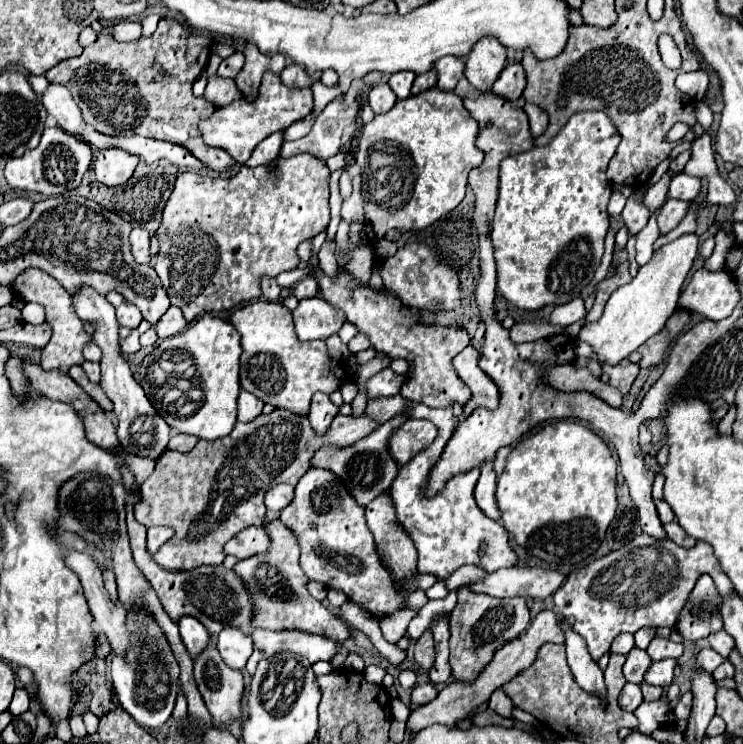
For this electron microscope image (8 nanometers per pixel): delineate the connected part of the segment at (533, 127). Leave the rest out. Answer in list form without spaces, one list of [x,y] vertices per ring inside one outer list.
[[[526,104],[524,112],[530,118],[530,132],[532,132],[532,136],[536,138],[536,136],[544,134],[546,128],[548,128],[548,114],[542,108],[534,106],[534,104]]]

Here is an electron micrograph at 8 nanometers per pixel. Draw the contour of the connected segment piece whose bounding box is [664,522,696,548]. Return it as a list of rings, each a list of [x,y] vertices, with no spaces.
[[[670,522],[670,524],[666,524],[666,526],[664,526],[664,530],[666,530],[668,538],[670,538],[672,542],[676,542],[678,546],[692,548],[692,546],[696,544],[696,540],[694,540],[694,538],[690,538],[690,536],[682,530],[682,526],[680,526],[678,522]]]

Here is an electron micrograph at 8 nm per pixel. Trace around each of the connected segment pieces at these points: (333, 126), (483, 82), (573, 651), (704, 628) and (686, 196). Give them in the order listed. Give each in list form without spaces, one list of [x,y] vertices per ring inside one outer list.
[[[332,100],[316,118],[310,134],[306,138],[294,140],[290,144],[282,144],[278,158],[298,156],[300,152],[310,152],[312,156],[326,160],[334,156],[340,148],[340,136],[348,124],[354,122],[358,114],[360,102],[346,106],[344,100]]]
[[[484,36],[476,42],[472,52],[466,58],[466,72],[464,76],[468,82],[478,88],[480,92],[488,92],[494,80],[506,66],[506,48],[494,38]]]
[[[564,618],[564,632],[566,632],[566,654],[568,654],[568,666],[578,682],[578,686],[594,696],[598,696],[602,702],[606,702],[606,684],[604,684],[604,674],[598,668],[598,664],[590,658],[586,650],[584,638],[580,638],[566,622]]]
[[[704,574],[698,578],[692,594],[688,596],[684,608],[680,610],[676,630],[684,640],[696,642],[702,638],[708,638],[712,632],[718,632],[724,628],[720,620],[720,600],[714,580]]]
[[[680,172],[672,178],[670,182],[670,190],[668,196],[670,198],[678,198],[678,200],[688,200],[692,202],[700,192],[700,178],[696,176],[688,176],[686,172]]]

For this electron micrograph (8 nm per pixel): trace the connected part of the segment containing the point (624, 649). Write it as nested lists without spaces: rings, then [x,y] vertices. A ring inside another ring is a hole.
[[[618,634],[612,642],[612,650],[616,654],[628,654],[634,648],[634,636],[632,634]]]

